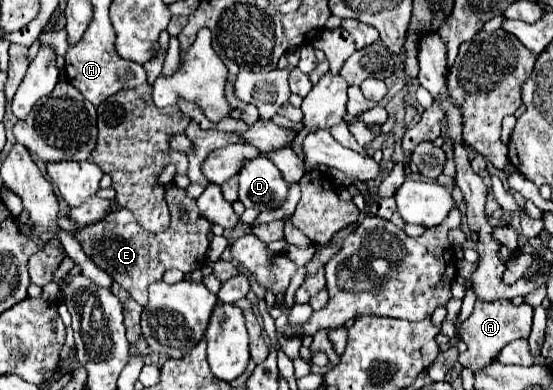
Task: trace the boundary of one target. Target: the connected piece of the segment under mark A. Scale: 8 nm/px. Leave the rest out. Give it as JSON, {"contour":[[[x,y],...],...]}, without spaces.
{"contour":[[[497,299],[491,303],[485,301],[475,301],[475,309],[467,321],[461,323],[459,327],[459,339],[467,345],[463,353],[459,353],[459,363],[461,367],[471,369],[473,373],[485,369],[493,361],[497,361],[499,351],[515,341],[515,339],[527,339],[531,333],[531,323],[533,323],[533,307],[531,305],[513,305],[509,299]]]}

